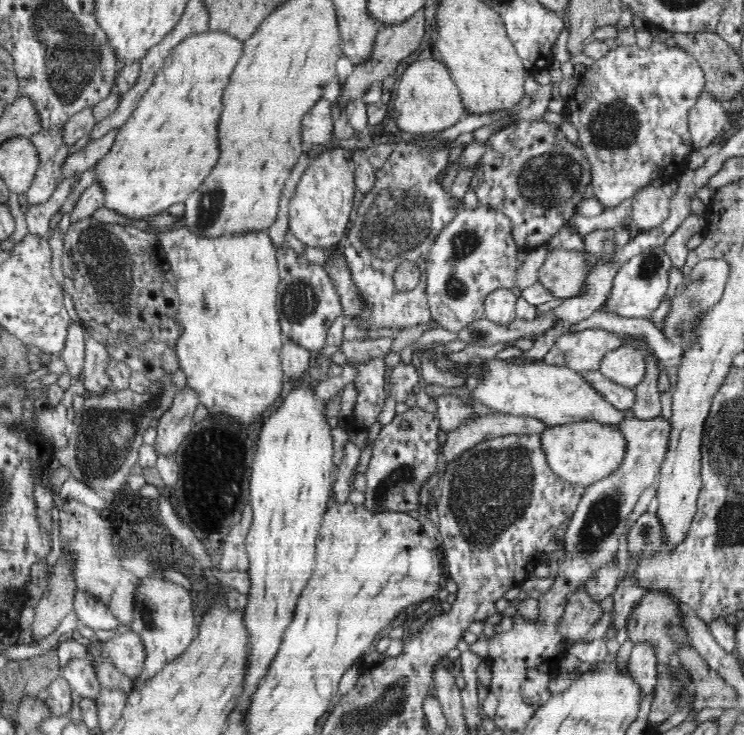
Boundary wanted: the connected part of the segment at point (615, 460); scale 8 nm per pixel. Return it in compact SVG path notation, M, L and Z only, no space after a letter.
M594 421L574 422L548 427L539 435L550 470L562 480L582 485L584 488L610 476L624 458L626 441L618 426Z

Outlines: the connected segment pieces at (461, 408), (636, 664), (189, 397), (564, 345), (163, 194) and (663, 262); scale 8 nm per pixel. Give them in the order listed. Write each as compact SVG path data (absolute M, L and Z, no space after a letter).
M447 395L436 397L438 407L437 416L440 420L440 431L442 434L453 431L460 424L474 421L474 411L469 406L464 405L457 396Z
M649 642L634 644L627 672L639 684L641 698L655 690L657 683L657 658Z
M185 386L174 397L172 406L158 420L154 450L160 454L175 454L178 447L186 440L193 425L196 407L200 404L195 390Z
M584 330L562 334L544 356L546 364L570 367L576 372L599 370L600 362L608 352L623 346L622 337L606 330Z
M211 29L186 36L170 50L152 86L119 128L111 149L95 164L95 180L103 188L106 208L130 220L144 220L164 212L172 204L184 202L204 182L218 162L216 126L222 112L222 95L242 53L243 42Z
M656 246L649 251L643 251L642 254L632 256L618 270L610 298L602 308L624 318L650 318L667 294L672 267L671 258L664 252L663 246Z

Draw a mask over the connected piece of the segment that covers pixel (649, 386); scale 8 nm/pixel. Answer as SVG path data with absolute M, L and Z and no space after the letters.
M631 336L633 340L641 344L640 352L643 352L646 363L646 376L634 390L636 401L631 409L638 419L649 420L661 416L662 404L660 403L660 392L658 390L658 359L651 349L648 349L648 342L644 336Z

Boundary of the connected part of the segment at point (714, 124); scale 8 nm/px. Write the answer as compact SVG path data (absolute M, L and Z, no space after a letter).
M702 90L698 102L690 109L688 122L693 148L704 153L708 144L724 130L728 112L717 98Z

